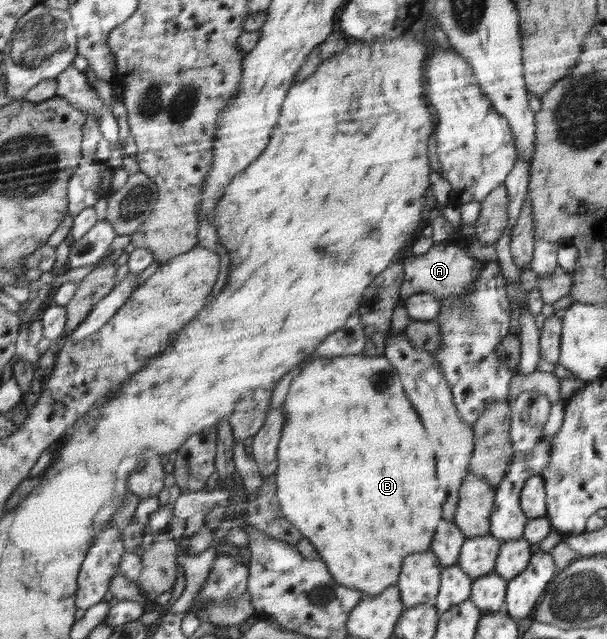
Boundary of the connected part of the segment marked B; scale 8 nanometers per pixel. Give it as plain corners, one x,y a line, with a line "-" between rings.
335,356
335,358
315,358
309,366
301,370
301,374
293,380
285,398
285,426
278,442
276,452
277,469
276,497
280,501
283,515
306,538
320,554
328,566
333,578
338,583
363,592
363,596
375,596
384,592
388,586
395,585
402,568
403,560
408,554
425,552
430,548
434,532
441,520
441,508
429,504
429,496
435,492
435,456
423,440
427,440
429,426
425,426
425,418
421,418
421,410
416,410
411,400
407,400
403,380
396,367
384,356

